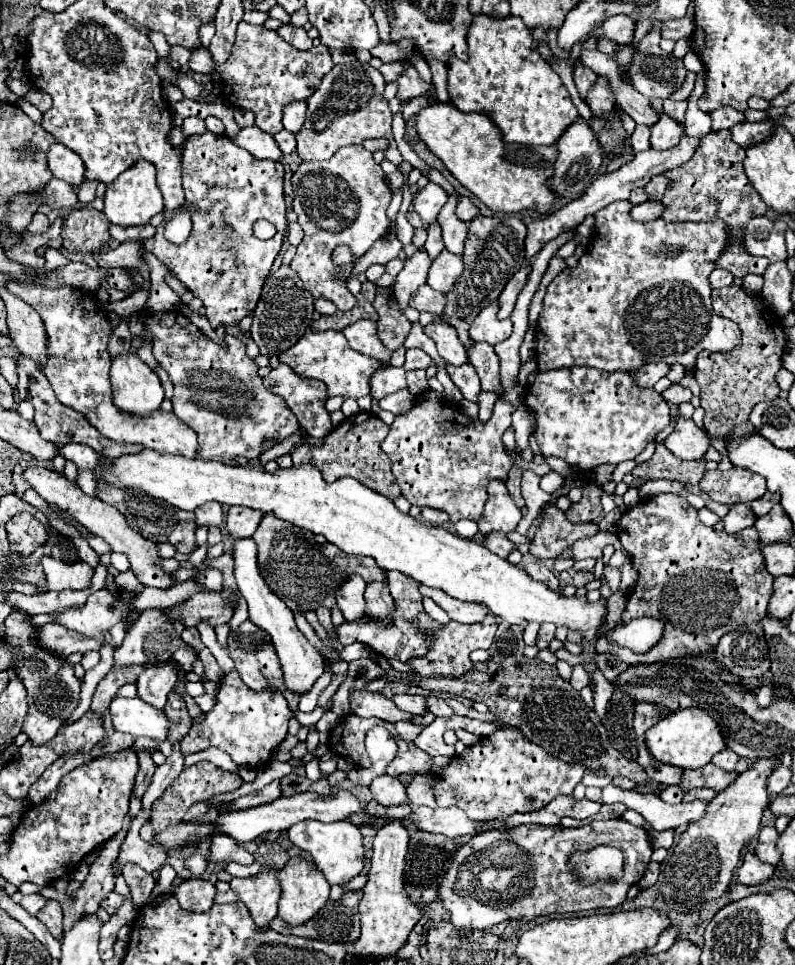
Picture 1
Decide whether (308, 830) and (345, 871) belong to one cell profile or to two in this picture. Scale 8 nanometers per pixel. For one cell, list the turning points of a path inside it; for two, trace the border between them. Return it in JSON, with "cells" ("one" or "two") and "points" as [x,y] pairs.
{"cells":"one","points":[[332,848]]}

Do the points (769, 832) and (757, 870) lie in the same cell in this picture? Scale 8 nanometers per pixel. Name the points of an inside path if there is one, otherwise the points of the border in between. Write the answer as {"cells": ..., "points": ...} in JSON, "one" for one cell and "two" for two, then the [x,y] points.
{"cells":"two","points":[[754,845],[754,850],[756,856],[758,857],[758,860],[765,861],[765,863],[771,864],[773,866]]}

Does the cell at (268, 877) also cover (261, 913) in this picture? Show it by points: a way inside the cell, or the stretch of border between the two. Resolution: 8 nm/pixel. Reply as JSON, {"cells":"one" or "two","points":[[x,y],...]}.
{"cells":"one","points":[[260,896]]}

